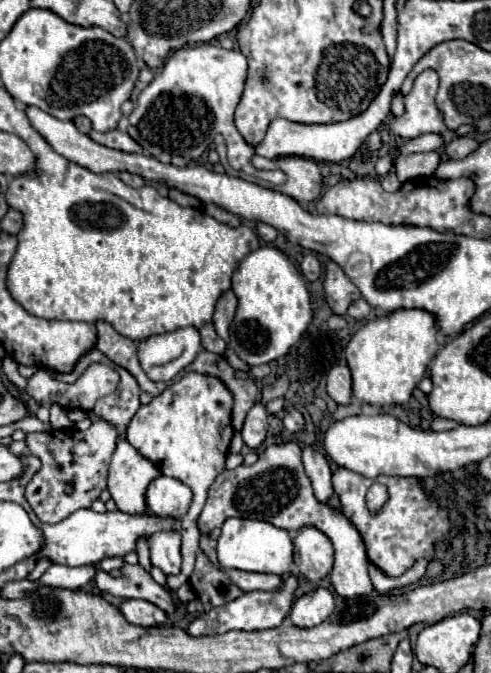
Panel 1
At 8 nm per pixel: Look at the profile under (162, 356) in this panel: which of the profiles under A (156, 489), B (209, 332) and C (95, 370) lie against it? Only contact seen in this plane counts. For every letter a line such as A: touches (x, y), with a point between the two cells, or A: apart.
A: apart
B: touches (200, 338)
C: apart

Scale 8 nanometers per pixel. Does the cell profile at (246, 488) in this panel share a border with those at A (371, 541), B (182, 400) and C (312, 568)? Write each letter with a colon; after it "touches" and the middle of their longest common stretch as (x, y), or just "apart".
A: touches (359, 534)
B: touches (206, 500)
C: touches (326, 537)

